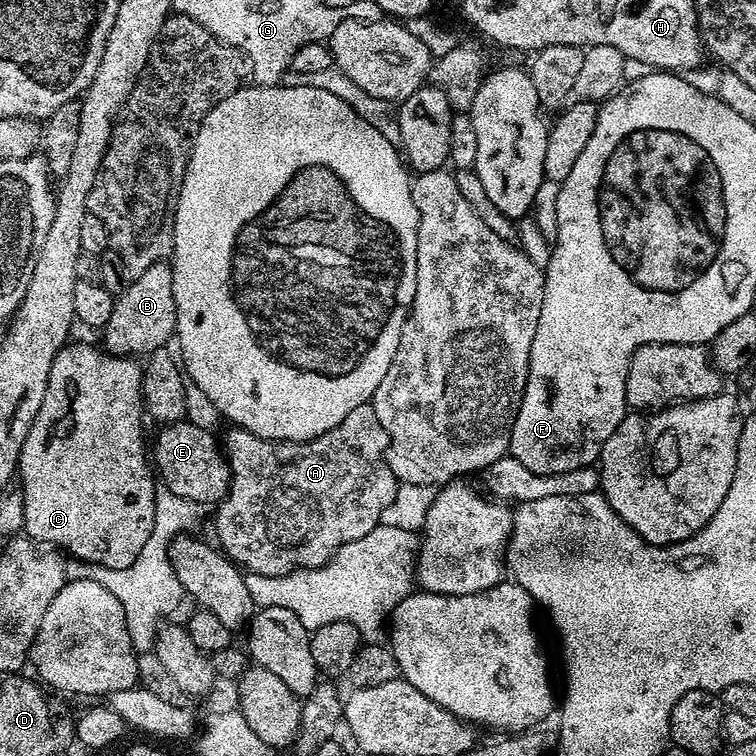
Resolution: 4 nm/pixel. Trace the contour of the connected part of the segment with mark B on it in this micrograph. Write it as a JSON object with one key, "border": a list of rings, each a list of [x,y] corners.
{"border":[[[156,261],[149,270],[139,273],[123,295],[117,297],[110,320],[102,330],[102,344],[113,355],[146,356],[155,349],[165,347],[178,327],[173,270],[167,261]]]}

